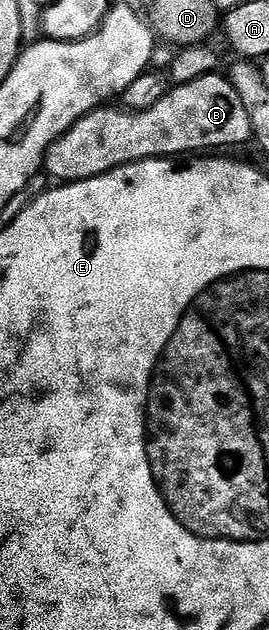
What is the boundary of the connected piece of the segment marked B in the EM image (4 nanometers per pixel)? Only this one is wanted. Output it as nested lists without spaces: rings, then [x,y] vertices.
[[[210,74],[201,76],[195,82],[187,82],[186,84],[179,84],[170,87],[170,92],[166,96],[161,96],[154,102],[150,108],[145,108],[142,112],[124,112],[121,108],[109,108],[113,106],[102,106],[97,108],[94,112],[88,112],[83,118],[79,118],[72,124],[69,129],[61,136],[54,140],[53,145],[45,151],[45,162],[43,165],[44,171],[50,177],[54,176],[54,181],[57,182],[72,182],[75,180],[90,180],[96,176],[102,176],[110,172],[112,168],[121,168],[125,164],[134,164],[140,160],[156,160],[158,158],[181,158],[186,154],[205,154],[210,150],[229,150],[225,148],[233,148],[236,144],[249,144],[253,138],[253,131],[251,130],[251,118],[247,118],[247,109],[243,107],[243,101],[239,99],[239,94],[235,94],[235,86],[221,74]]]

